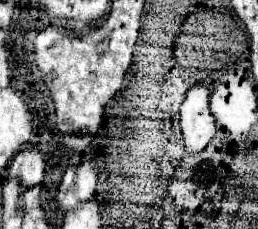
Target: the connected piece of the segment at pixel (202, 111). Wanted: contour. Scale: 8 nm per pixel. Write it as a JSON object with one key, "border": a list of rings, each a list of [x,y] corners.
{"border":[[[194,85],[186,91],[186,99],[180,107],[180,125],[188,153],[200,153],[216,133],[214,117],[208,107],[210,95],[210,85]]]}

